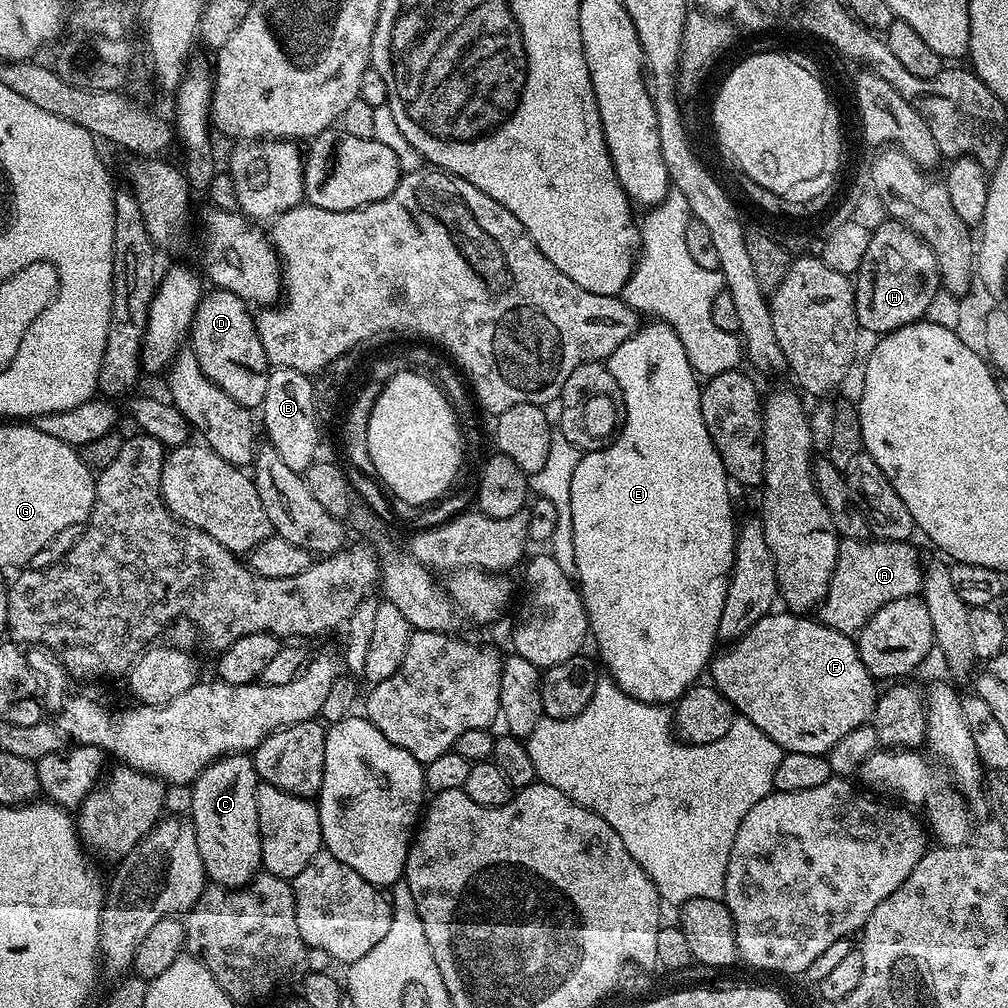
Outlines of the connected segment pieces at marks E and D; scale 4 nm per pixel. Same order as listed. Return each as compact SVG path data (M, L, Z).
M648 322L645 326L637 327L636 333L630 338L626 338L626 342L622 342L622 346L618 346L618 350L614 350L608 355L606 361L606 372L610 377L611 383L615 385L618 392L624 395L624 429L615 433L614 439L611 442L605 443L596 452L583 453L578 462L577 469L574 470L574 476L571 479L570 485L570 510L573 514L573 528L574 528L574 553L575 561L577 563L577 576L574 579L575 583L580 589L580 597L584 600L586 606L586 614L588 615L588 627L590 629L591 639L596 639L596 648L600 651L599 663L605 664L608 667L607 675L610 677L613 684L616 684L626 694L630 694L630 698L640 700L643 704L662 704L665 706L671 705L673 702L680 699L687 688L691 688L693 684L701 679L700 676L705 675L706 669L709 667L710 661L714 655L714 649L718 644L718 622L722 618L722 602L726 602L726 590L728 589L728 579L732 576L732 563L736 557L736 534L738 531L738 519L732 513L732 496L728 493L730 481L728 478L728 471L724 469L724 459L718 454L718 450L714 446L714 442L710 438L710 434L706 430L706 422L702 418L702 406L700 405L700 394L702 391L701 381L698 379L696 371L690 366L690 362L686 358L686 350L680 341L680 335L676 333L671 326L663 322Z
M213 287L208 291L201 295L192 319L190 350L198 358L198 366L202 366L202 374L206 374L214 386L226 390L234 402L243 404L245 408L259 409L266 398L270 365L258 338L253 313L248 313L249 305L245 300L226 290Z

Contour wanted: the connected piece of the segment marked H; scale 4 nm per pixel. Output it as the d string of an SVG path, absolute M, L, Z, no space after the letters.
M884 218L871 233L866 258L862 258L860 271L854 277L857 325L863 331L865 328L868 332L883 334L923 321L934 294L942 288L934 250L899 220Z

